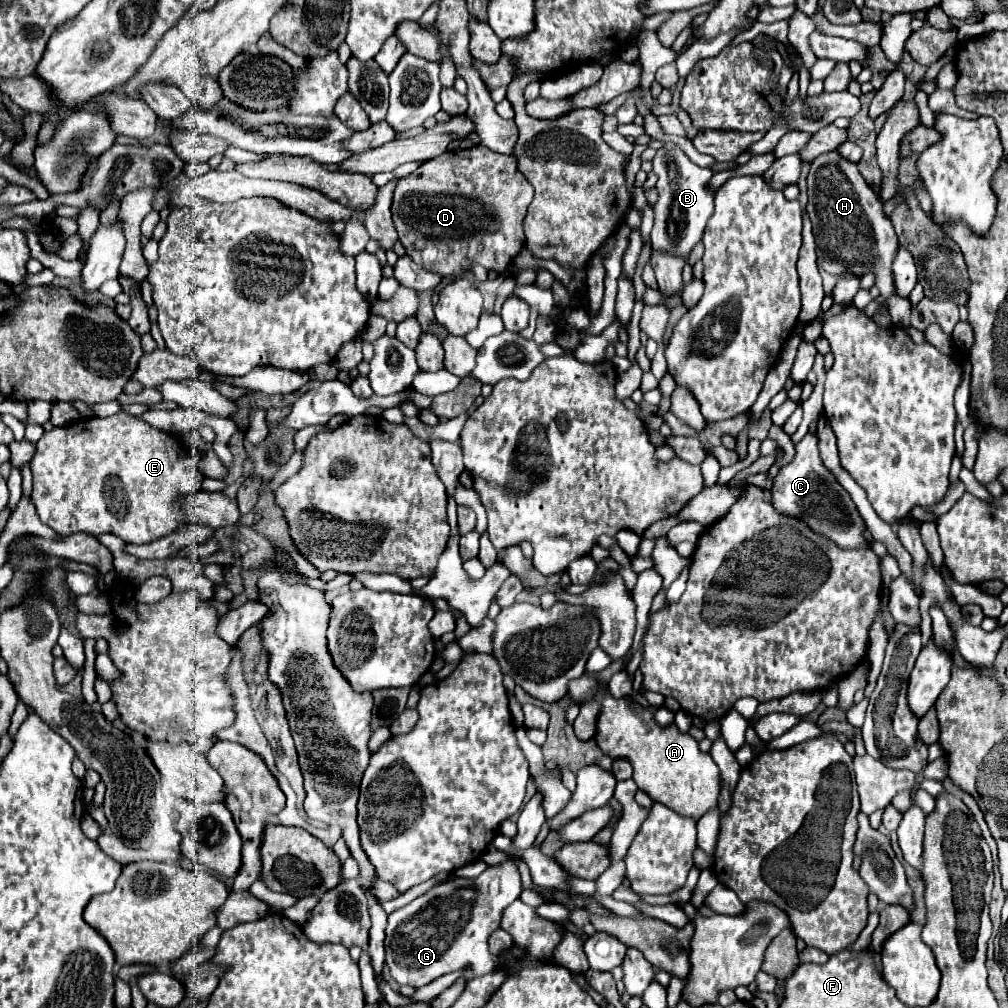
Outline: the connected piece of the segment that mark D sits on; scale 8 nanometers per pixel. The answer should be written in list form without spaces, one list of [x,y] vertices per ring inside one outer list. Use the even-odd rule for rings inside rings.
[[[478,144],[468,150],[444,152],[424,162],[410,176],[402,178],[394,190],[392,220],[406,254],[426,270],[432,270],[440,276],[460,276],[472,270],[474,264],[480,264],[486,270],[502,274],[524,248],[522,220],[530,202],[532,186],[518,170],[516,158],[490,152],[486,146]]]

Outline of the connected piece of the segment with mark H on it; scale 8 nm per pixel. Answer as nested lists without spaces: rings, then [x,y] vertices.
[[[838,152],[822,154],[814,158],[808,172],[808,218],[812,222],[816,238],[818,268],[824,272],[842,274],[844,266],[856,276],[872,272],[880,296],[894,296],[892,262],[898,252],[898,238],[892,222],[882,212],[882,200],[868,188],[858,166],[840,158]]]

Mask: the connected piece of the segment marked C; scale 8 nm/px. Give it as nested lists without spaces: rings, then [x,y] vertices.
[[[806,434],[796,444],[796,456],[792,464],[782,468],[776,476],[776,486],[772,490],[774,508],[780,514],[794,516],[804,520],[814,532],[824,534],[826,538],[834,540],[840,548],[858,548],[860,544],[866,544],[862,530],[864,520],[860,518],[850,494],[834,480],[830,470],[822,466],[822,460],[818,456],[818,438],[816,434]]]

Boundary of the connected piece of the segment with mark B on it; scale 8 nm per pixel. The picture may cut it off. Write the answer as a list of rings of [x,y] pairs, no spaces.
[[[666,142],[652,160],[654,172],[658,174],[658,202],[654,206],[654,230],[652,250],[664,250],[688,260],[692,248],[702,240],[704,226],[714,212],[714,192],[708,188],[712,170],[696,166],[676,144]]]

